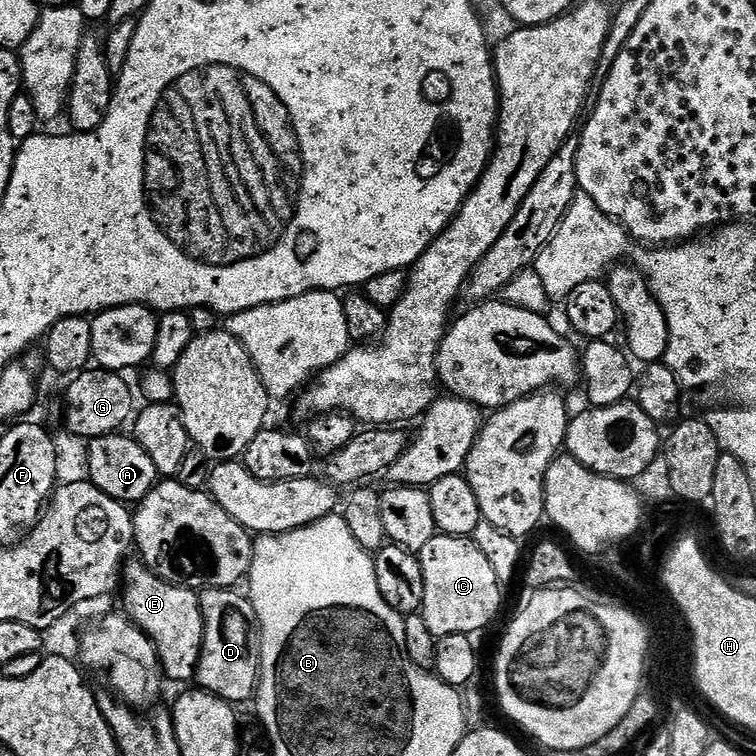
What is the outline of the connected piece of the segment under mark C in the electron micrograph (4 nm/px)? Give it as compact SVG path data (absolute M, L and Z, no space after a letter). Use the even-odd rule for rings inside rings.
M438 534L418 553L422 582L426 582L422 615L430 634L436 637L477 634L500 612L502 585L494 574L486 554L471 539Z

